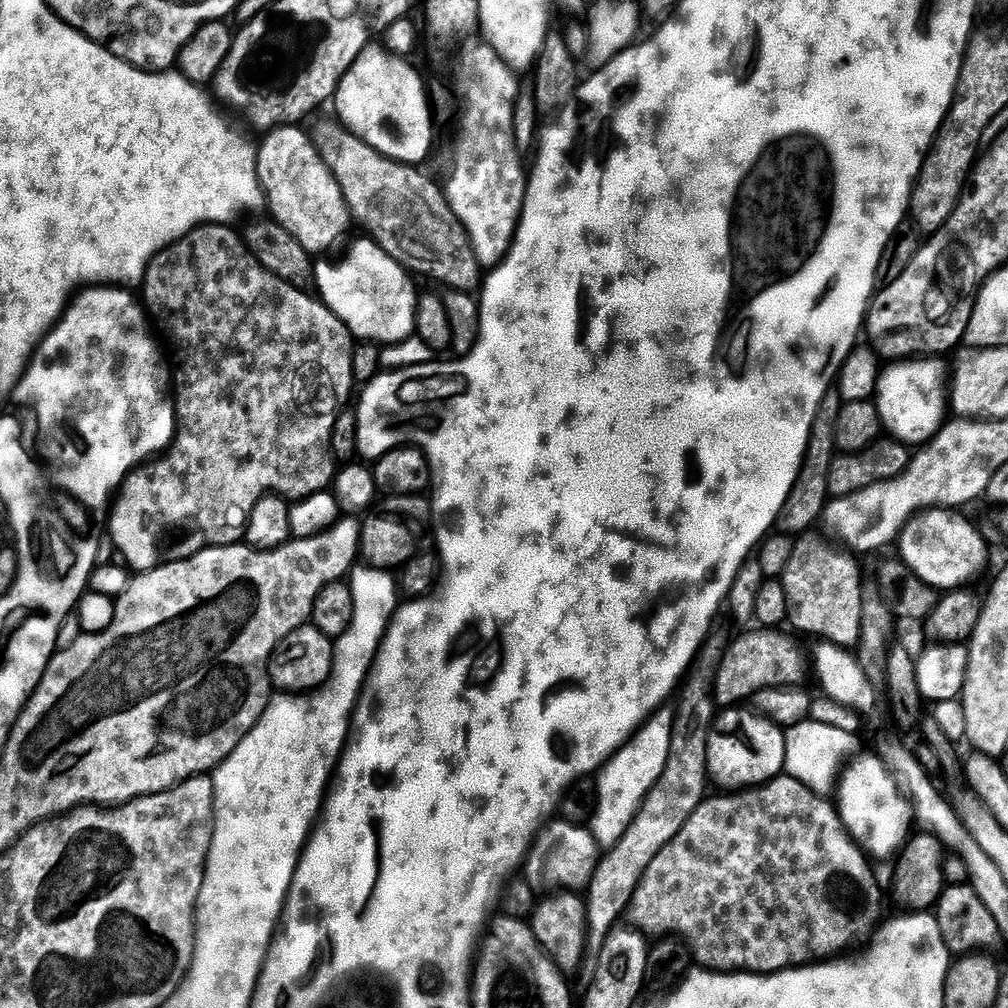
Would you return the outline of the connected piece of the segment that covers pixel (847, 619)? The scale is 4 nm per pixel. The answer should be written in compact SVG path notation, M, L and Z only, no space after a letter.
M812 535L796 540L794 558L790 558L790 566L786 566L782 577L788 608L787 623L792 623L808 636L821 636L818 637L821 641L855 649L860 642L862 606L866 595L866 590L860 586L857 557L843 547L835 548Z

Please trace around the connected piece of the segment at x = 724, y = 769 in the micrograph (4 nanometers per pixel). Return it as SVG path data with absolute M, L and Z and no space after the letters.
M733 706L721 711L708 732L708 775L720 790L752 790L785 771L785 729L755 710Z

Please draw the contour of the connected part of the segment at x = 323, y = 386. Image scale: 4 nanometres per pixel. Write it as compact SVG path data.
M204 224L201 228L196 228L190 234L186 234L177 244L171 244L166 250L158 253L150 262L150 266L144 275L142 285L142 304L146 309L147 315L150 317L151 323L156 324L164 331L166 339L172 343L172 348L176 352L184 352L180 356L180 369L175 369L174 372L174 403L176 406L176 436L172 439L171 447L167 449L159 458L153 459L151 462L145 463L143 466L137 467L135 470L128 473L128 477L124 479L124 483L118 489L118 495L115 497L114 503L110 508L110 540L116 543L118 551L124 555L123 563L129 569L135 570L137 573L149 572L152 568L159 568L161 564L169 564L175 560L185 560L188 556L198 554L204 548L225 548L228 544L238 544L244 539L244 531L248 525L250 518L250 510L254 510L254 506L258 506L260 499L269 494L275 494L287 498L289 501L295 502L304 499L305 496L313 496L315 492L323 492L335 481L338 471L337 461L332 454L332 435L334 434L334 422L338 413L341 411L342 405L340 400L344 400L351 394L354 389L354 381L352 378L352 350L354 347L354 337L348 331L347 326L337 318L330 309L324 305L324 301L317 298L315 295L307 296L308 292L303 288L296 288L290 282L284 281L280 277L276 277L274 273L266 268L266 266L256 260L256 256L245 244L245 237L240 232L236 233L234 227L228 224Z

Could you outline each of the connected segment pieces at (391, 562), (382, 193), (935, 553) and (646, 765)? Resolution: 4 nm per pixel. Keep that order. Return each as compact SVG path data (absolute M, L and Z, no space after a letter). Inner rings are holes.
M423 495L419 496L388 496L387 498L381 499L379 503L371 509L368 515L363 517L360 525L360 550L359 555L362 557L363 563L369 568L383 568L385 570L399 570L404 567L406 562L410 562L410 558L414 558L420 553L425 547L424 539L429 539L430 536L430 525L432 524L432 505Z
M339 123L318 125L314 141L341 187L351 219L360 223L390 258L404 265L409 273L421 272L432 280L441 280L448 290L472 294L481 287L482 269L468 241L468 232L452 213L441 185L439 188L430 177L423 176L419 167L386 158Z
M930 508L913 516L900 533L899 559L922 578L922 582L937 590L960 590L971 585L968 583L988 564L989 545L977 525L960 515L964 514L946 508Z
M664 711L653 712L631 740L622 745L598 773L596 807L590 821L590 831L601 846L614 845L620 841L622 834L626 834L646 794L656 785L658 778L662 778L662 770L666 770L666 758L670 758L673 713Z

